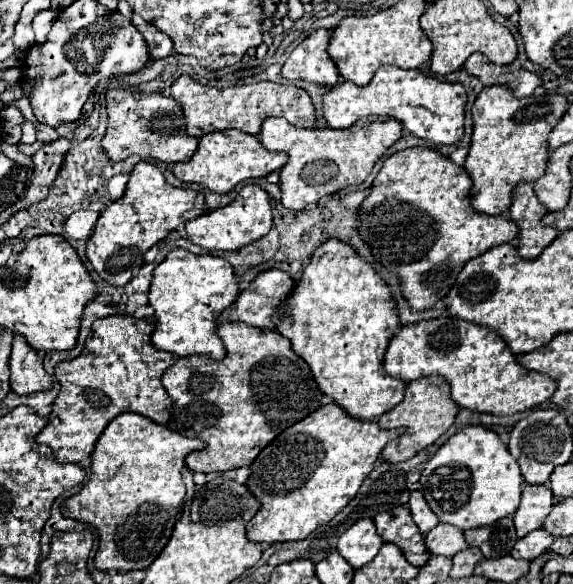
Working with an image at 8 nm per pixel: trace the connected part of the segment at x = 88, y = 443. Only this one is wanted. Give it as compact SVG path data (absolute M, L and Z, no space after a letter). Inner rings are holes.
M133 316L99 318L91 326L83 352L77 358L55 366L55 378L61 384L61 392L47 416L47 426L35 440L47 444L57 462L79 464L89 458L99 434L123 412L143 414L157 424L169 422L171 398L161 384L161 374L177 360L177 356L151 348L149 338L153 322L153 318L135 320Z

